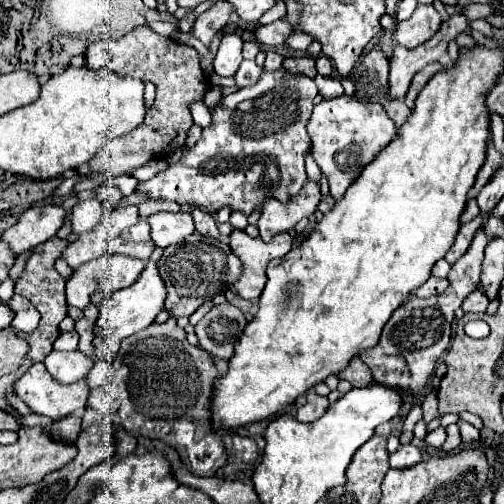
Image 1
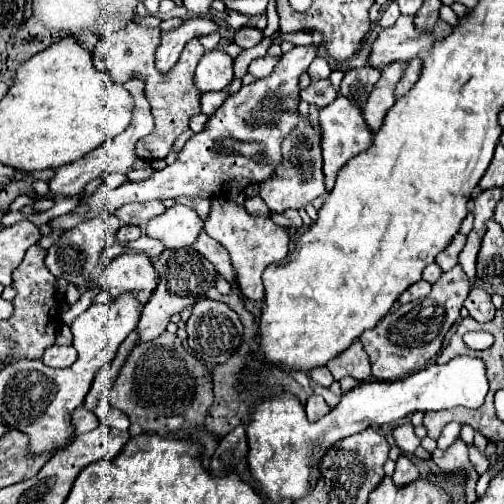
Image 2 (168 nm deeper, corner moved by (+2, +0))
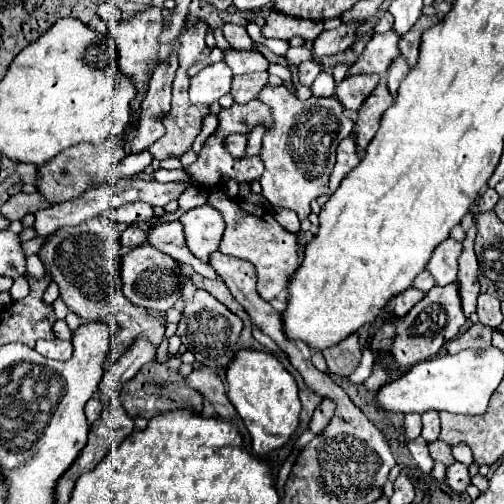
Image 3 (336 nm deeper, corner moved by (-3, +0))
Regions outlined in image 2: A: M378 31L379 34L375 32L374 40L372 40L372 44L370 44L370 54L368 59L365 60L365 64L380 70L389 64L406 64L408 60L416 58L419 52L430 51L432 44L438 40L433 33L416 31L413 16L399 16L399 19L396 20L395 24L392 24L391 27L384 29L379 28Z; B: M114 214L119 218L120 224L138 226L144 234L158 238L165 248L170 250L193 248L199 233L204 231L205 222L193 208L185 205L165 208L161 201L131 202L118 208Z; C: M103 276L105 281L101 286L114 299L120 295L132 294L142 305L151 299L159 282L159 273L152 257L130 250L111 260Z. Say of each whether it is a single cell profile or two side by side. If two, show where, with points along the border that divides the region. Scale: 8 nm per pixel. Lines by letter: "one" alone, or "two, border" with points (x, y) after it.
A: one
B: two, border (166, 209), (152, 218), (143, 230)
C: one

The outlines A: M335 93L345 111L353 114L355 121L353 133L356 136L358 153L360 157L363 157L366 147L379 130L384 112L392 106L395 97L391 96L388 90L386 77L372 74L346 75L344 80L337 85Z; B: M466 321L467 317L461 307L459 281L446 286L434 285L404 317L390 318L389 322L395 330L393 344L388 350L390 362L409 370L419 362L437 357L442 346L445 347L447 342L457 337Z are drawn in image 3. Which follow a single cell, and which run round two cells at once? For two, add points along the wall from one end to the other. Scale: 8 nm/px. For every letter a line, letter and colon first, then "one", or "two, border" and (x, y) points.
A: two, border (381, 77), (367, 96), (354, 114)
B: one

